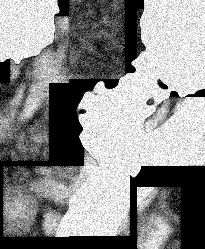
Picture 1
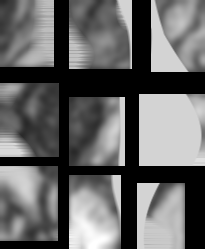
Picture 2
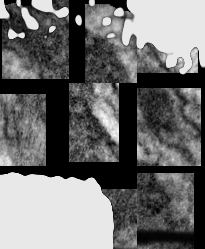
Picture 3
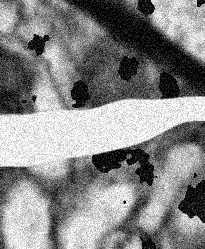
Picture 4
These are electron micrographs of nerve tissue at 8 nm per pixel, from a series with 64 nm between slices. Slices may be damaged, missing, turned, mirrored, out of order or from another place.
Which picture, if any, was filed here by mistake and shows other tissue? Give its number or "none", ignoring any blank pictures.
none

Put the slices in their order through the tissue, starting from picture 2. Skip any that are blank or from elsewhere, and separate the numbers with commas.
2, 4, 3, 1

